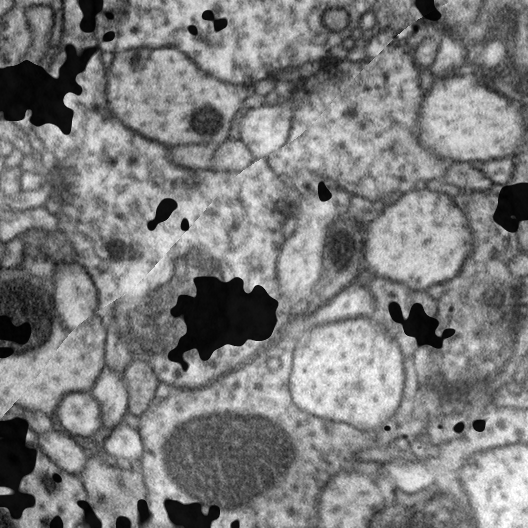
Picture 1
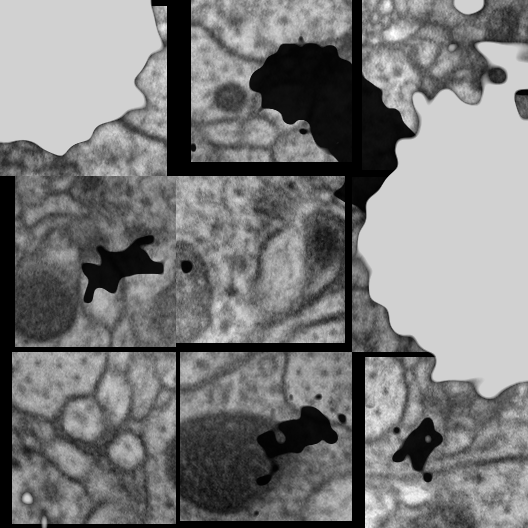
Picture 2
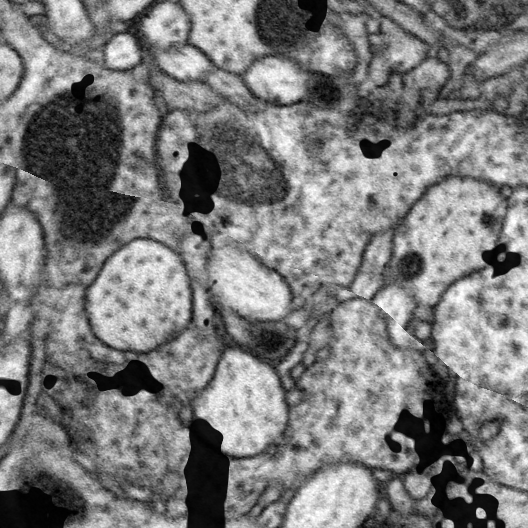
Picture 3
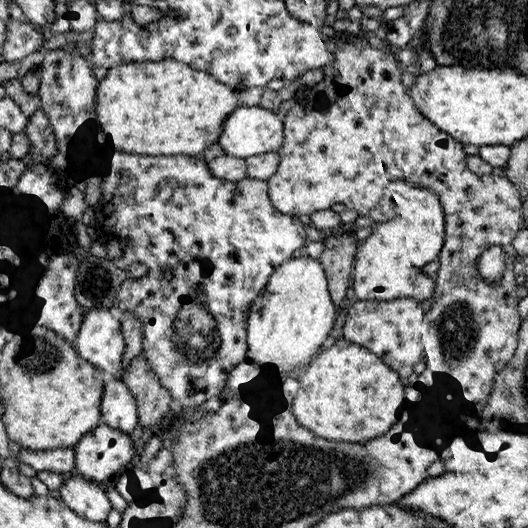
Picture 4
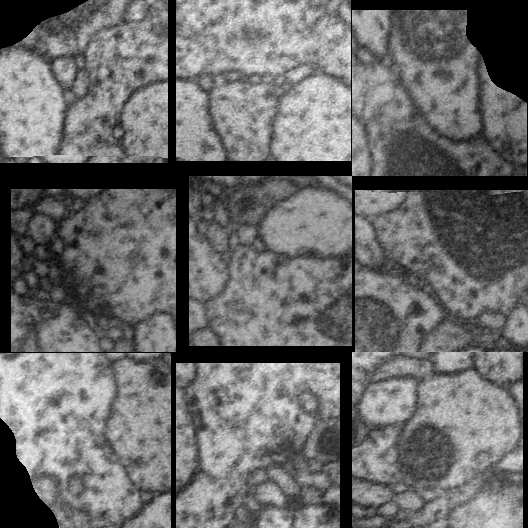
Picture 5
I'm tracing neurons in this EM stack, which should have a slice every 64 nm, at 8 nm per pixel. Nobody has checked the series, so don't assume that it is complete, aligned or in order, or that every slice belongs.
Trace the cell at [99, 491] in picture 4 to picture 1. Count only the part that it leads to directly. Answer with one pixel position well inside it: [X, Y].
[64, 450]

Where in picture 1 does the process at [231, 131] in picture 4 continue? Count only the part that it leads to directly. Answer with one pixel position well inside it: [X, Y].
[264, 130]

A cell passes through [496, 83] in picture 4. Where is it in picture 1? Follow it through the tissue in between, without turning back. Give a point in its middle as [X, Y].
[460, 119]

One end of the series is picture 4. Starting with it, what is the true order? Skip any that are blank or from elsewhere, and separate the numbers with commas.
4, 5, 3, 2, 1

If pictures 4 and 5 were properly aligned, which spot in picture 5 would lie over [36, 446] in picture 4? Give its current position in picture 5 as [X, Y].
[516, 418]

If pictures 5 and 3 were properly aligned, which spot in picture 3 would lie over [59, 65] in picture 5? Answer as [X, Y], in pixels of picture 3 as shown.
[269, 527]

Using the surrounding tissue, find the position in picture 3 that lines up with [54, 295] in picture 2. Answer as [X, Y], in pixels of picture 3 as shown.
[294, 35]

